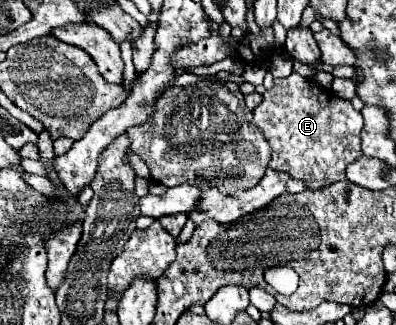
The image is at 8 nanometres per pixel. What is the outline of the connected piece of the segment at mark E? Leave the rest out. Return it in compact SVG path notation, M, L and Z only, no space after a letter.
M297 73L275 79L273 89L263 93L263 103L253 111L253 125L263 131L273 147L269 167L301 179L311 191L346 180L347 165L363 155L359 137L363 129L361 113L353 109L351 101L313 85L313 81Z

